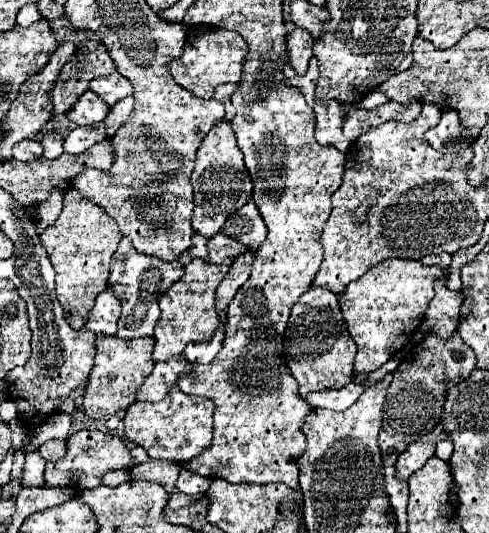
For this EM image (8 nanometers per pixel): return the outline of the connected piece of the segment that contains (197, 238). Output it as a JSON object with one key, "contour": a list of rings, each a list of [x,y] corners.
{"contour":[[[195,234],[195,236],[193,236],[193,246],[191,246],[191,250],[187,250],[185,254],[181,254],[179,262],[181,262],[183,266],[187,266],[187,262],[191,262],[191,260],[195,260],[195,258],[203,258],[205,262],[209,262],[207,238],[203,238],[201,234]]]}

